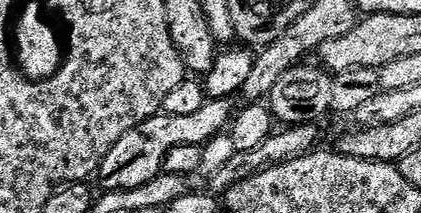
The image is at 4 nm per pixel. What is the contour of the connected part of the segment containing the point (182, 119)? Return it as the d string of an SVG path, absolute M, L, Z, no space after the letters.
M208 99L207 104L197 114L177 114L169 116L160 114L149 118L144 124L139 124L103 160L97 173L98 179L103 179L103 188L108 192L113 190L133 190L133 186L145 186L159 173L164 171L163 163L173 150L173 146L189 146L190 144L206 144L214 136L220 135L230 125L233 119L233 106L231 100Z

